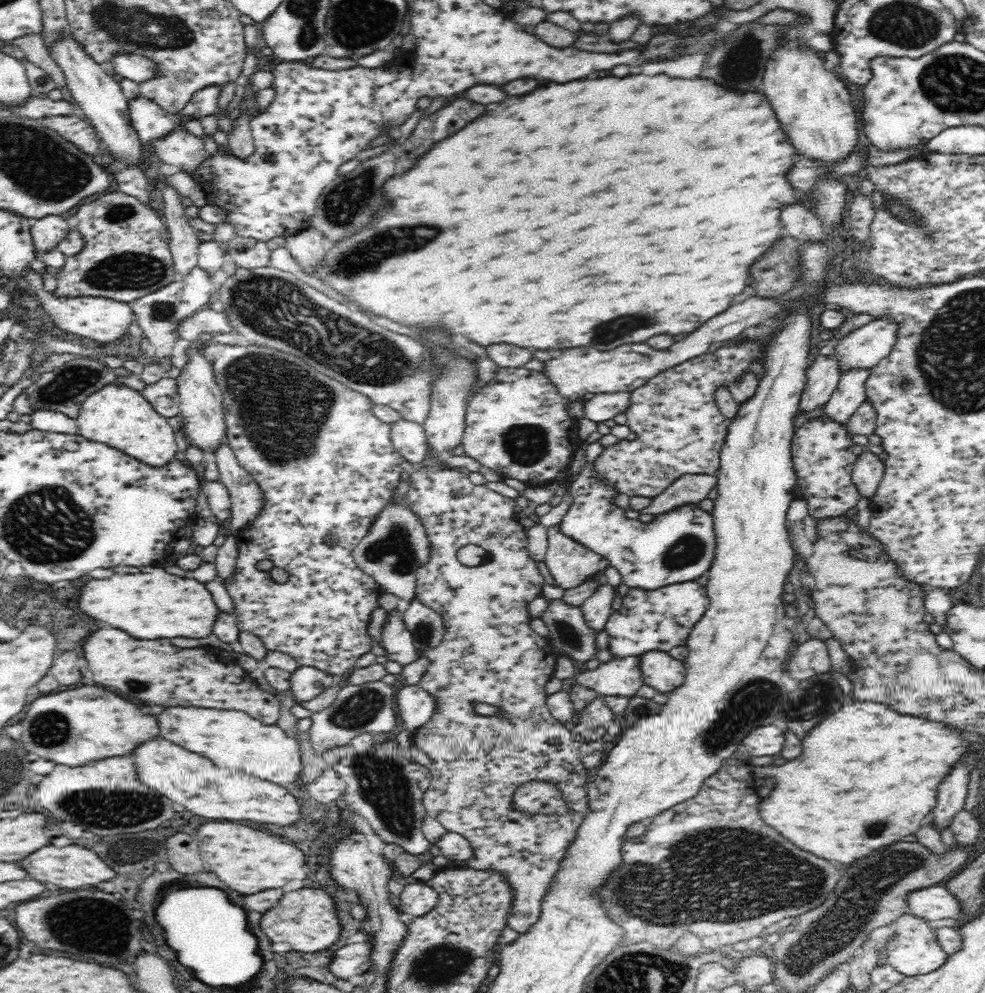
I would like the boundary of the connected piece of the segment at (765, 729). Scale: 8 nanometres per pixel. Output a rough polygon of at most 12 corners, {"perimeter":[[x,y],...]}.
{"perimeter":[[770,724],[742,740],[751,757],[774,756],[785,746],[785,732]]}

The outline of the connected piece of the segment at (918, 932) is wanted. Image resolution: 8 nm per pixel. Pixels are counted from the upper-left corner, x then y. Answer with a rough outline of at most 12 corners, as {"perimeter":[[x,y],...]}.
{"perimeter":[[906,912],[893,923],[887,964],[906,977],[933,973],[949,954],[934,929]]}

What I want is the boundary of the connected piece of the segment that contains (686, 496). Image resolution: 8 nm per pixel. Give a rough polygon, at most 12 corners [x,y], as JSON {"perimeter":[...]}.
{"perimeter":[[684,474],[654,496],[639,514],[664,514],[700,503],[716,475]]}

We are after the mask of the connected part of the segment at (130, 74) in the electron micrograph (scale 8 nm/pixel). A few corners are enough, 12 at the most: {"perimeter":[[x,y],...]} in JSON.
{"perimeter":[[118,53],[110,61],[116,74],[134,82],[160,72],[141,54]]}

